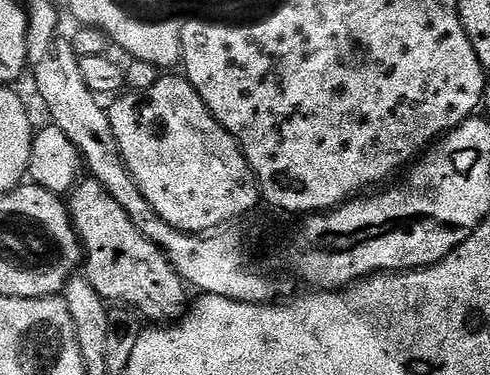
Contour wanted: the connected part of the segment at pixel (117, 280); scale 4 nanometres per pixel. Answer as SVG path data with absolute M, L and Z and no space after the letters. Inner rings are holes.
M94 178L80 180L71 191L67 199L71 221L75 232L79 236L84 252L84 268L87 282L101 295L104 301L116 306L126 307L131 313L138 315L147 323L174 323L183 316L188 308L188 286L177 275L177 271L165 259L163 252L155 244L145 239L141 231L130 222L120 205L114 202L113 197Z

